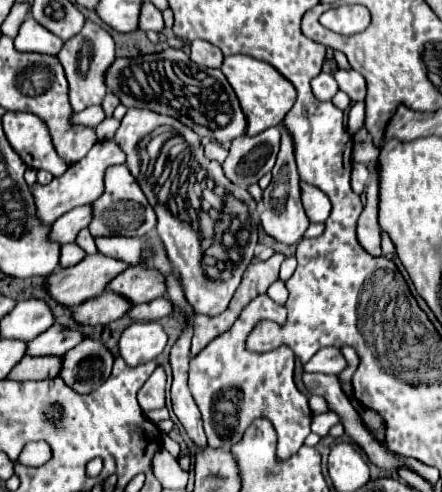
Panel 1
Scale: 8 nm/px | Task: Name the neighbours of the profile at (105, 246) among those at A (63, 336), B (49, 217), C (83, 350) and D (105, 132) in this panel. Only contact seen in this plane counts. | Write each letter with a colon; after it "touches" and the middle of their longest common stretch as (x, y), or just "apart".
A: apart
B: apart
C: apart
D: apart

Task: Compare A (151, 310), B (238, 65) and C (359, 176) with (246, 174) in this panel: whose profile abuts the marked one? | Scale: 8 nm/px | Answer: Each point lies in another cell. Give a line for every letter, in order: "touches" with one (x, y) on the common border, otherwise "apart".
A: apart
B: touches (261, 131)
C: apart

